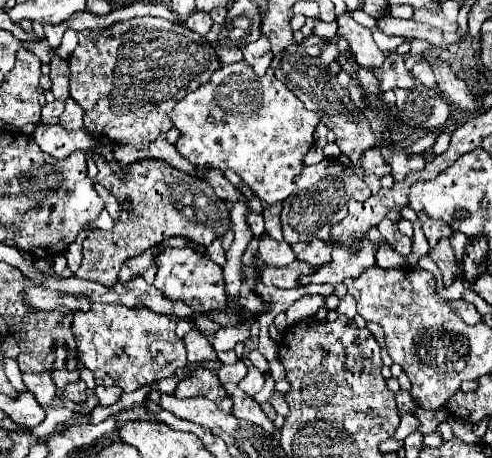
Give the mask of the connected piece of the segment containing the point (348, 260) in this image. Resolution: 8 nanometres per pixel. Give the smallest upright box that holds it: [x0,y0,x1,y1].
[299,239,377,285]

